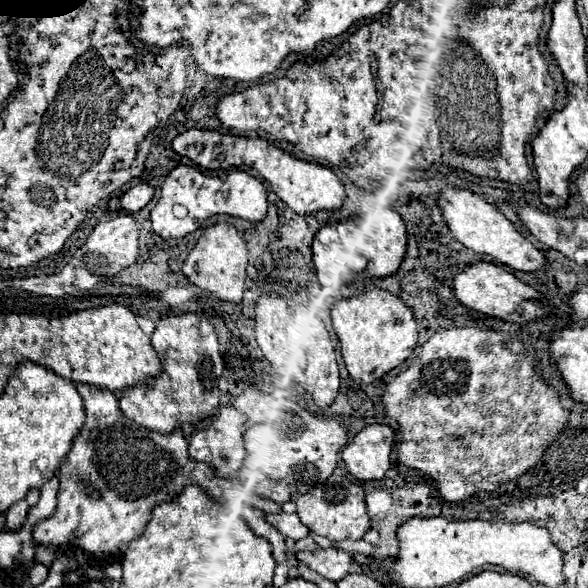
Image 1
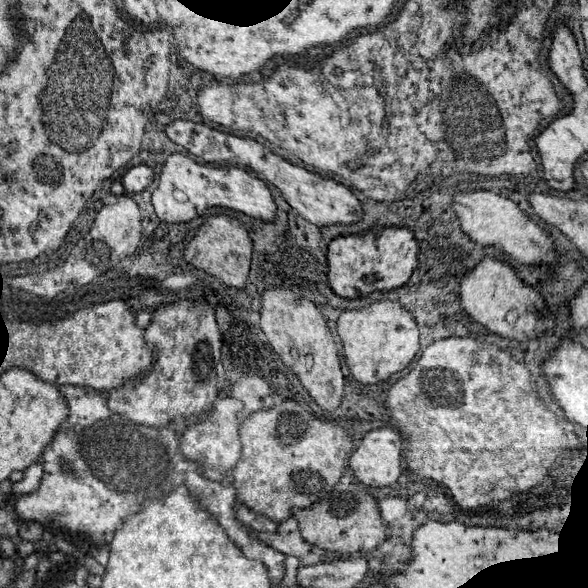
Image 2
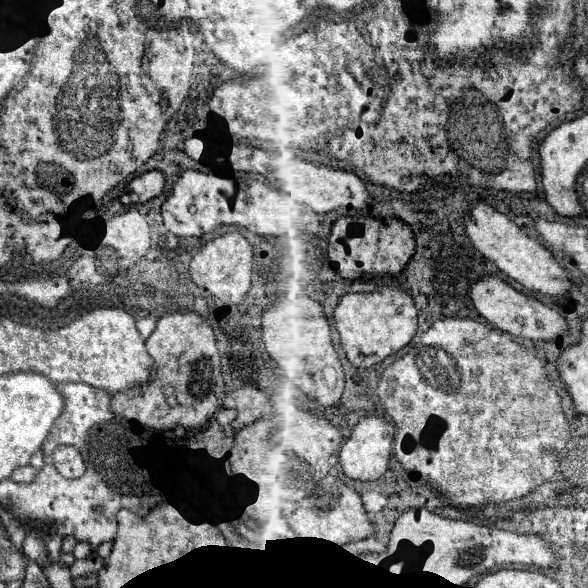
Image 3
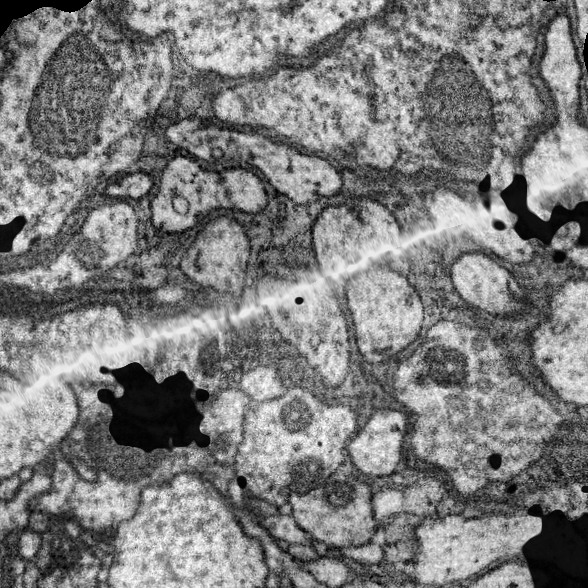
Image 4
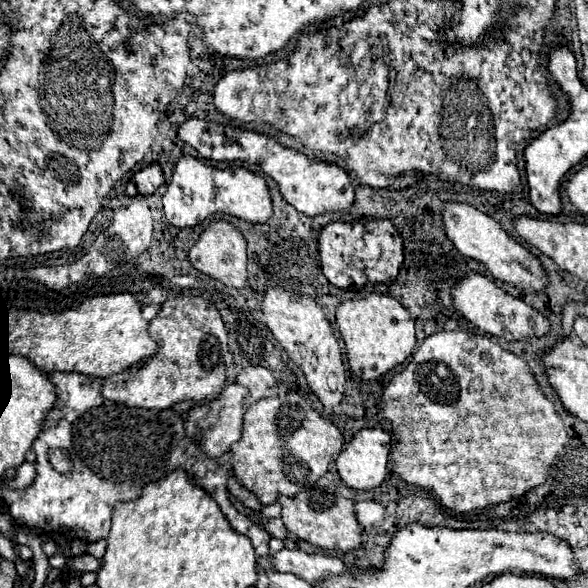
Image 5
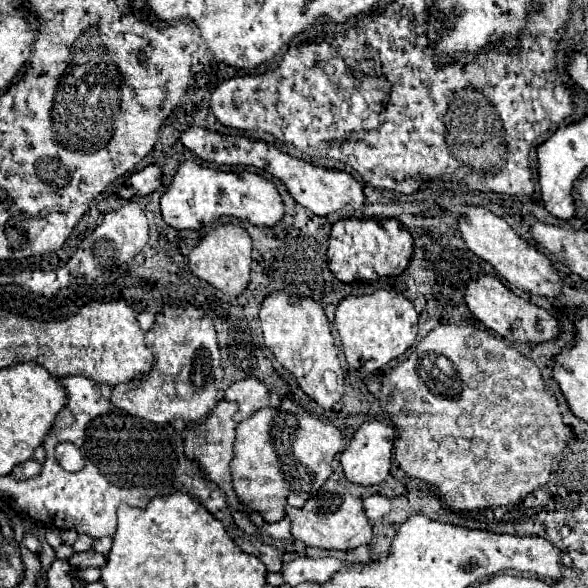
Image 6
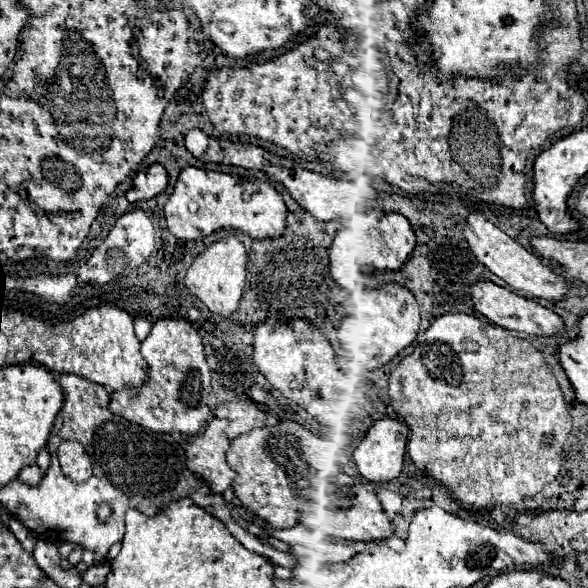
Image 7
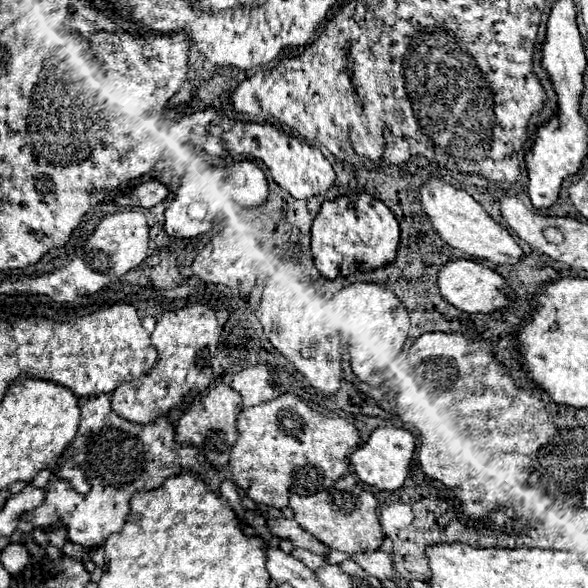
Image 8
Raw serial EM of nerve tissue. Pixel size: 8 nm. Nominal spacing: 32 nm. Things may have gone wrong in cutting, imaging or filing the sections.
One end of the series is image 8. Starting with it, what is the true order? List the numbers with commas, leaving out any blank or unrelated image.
8, 4, 1, 2, 5, 6, 3, 7

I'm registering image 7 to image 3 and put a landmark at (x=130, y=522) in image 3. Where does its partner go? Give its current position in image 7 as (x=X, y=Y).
(x=137, y=522)

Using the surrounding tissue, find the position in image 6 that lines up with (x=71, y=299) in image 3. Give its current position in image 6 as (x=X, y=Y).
(x=71, y=293)

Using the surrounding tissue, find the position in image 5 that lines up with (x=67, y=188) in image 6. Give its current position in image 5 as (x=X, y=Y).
(x=81, y=185)

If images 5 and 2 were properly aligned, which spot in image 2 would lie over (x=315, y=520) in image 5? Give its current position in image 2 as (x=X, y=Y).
(x=337, y=527)

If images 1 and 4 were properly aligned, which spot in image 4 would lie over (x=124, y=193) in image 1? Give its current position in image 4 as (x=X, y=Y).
(x=124, y=179)

